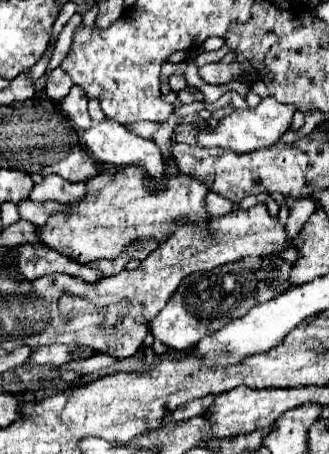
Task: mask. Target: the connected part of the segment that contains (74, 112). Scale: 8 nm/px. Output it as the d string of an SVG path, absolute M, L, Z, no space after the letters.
M72 86L70 94L60 102L60 110L70 118L70 122L74 126L78 126L80 130L88 130L92 120L88 116L88 98L82 92L82 88Z

